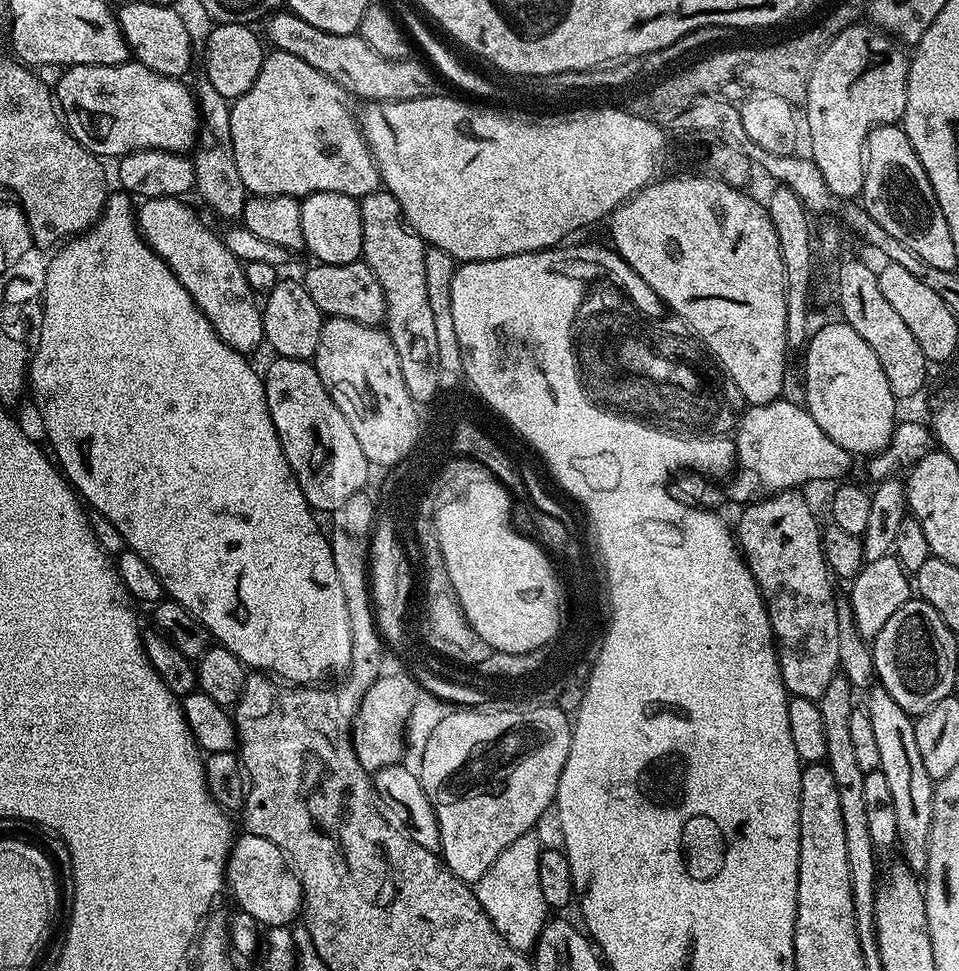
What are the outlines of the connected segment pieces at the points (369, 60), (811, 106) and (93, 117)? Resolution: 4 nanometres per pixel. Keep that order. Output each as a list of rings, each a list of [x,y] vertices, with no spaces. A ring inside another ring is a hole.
[[[287,10],[273,12],[263,21],[262,27],[264,27],[263,39],[269,45],[272,43],[271,47],[275,51],[294,54],[294,58],[302,58],[302,62],[310,62],[314,70],[338,82],[338,86],[342,86],[345,92],[353,97],[361,96],[361,101],[413,100],[433,95],[433,73],[427,63],[419,64],[418,61],[412,60],[413,58],[403,60],[386,58],[378,54],[378,50],[374,50],[374,46],[370,46],[359,34],[351,36],[330,34],[326,30],[318,30],[310,26],[310,22],[298,18]]]
[[[868,22],[859,24],[851,24],[846,30],[842,30],[842,34],[838,34],[826,46],[826,50],[822,50],[822,54],[818,58],[818,62],[814,62],[814,70],[810,74],[810,82],[808,83],[808,93],[803,101],[802,108],[808,111],[808,144],[812,147],[810,158],[818,166],[818,170],[822,170],[822,178],[826,178],[826,186],[836,195],[837,198],[856,198],[864,191],[864,144],[868,141],[869,134],[878,126],[883,124],[894,124],[903,121],[904,111],[906,110],[906,102],[908,101],[908,65],[910,63],[909,53],[901,47],[893,37],[887,32],[873,26]]]
[[[125,62],[123,64],[74,64],[64,72],[54,84],[54,99],[64,121],[64,127],[86,150],[95,156],[119,158],[131,152],[142,152],[145,148],[163,152],[187,153],[195,145],[200,114],[191,87],[187,88],[183,79],[174,76],[160,76],[145,64]]]

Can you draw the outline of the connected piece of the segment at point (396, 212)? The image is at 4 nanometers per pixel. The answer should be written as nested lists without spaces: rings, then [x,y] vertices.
[[[377,190],[359,197],[360,217],[362,218],[362,260],[374,270],[374,278],[384,291],[386,298],[386,331],[394,342],[394,350],[398,354],[398,367],[402,370],[402,382],[406,382],[406,390],[417,405],[424,406],[427,400],[436,396],[440,388],[442,373],[439,368],[437,332],[434,330],[433,311],[430,310],[426,292],[426,245],[415,230],[408,225],[408,219],[402,214],[402,206],[398,206],[398,198],[387,190]]]

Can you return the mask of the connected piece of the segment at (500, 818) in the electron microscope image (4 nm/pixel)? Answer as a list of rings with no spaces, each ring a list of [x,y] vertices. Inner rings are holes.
[[[465,707],[452,711],[456,712],[442,717],[433,726],[420,756],[418,775],[438,818],[439,855],[458,879],[472,886],[490,870],[494,858],[498,858],[514,838],[533,831],[544,811],[553,807],[558,778],[562,778],[566,754],[570,754],[573,721],[558,708],[506,710],[501,707],[497,712],[484,712],[488,710]]]

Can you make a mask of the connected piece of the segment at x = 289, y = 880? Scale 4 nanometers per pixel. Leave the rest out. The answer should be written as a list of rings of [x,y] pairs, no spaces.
[[[241,835],[235,841],[230,857],[230,888],[236,891],[235,907],[254,918],[265,929],[283,928],[301,915],[304,907],[304,891],[300,878],[290,867],[290,861],[270,838]]]

